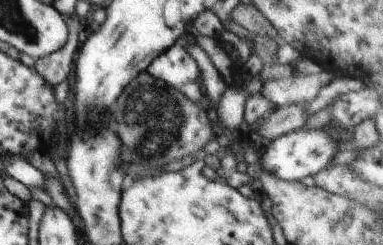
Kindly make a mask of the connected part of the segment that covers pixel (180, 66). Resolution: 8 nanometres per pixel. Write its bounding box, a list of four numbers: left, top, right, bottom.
[146,41,201,88]

